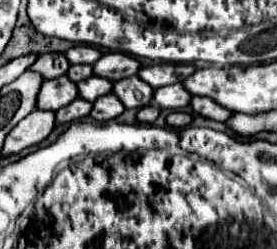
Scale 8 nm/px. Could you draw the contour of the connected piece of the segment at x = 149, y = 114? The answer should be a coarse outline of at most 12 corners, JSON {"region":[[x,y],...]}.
{"region":[[147,105],[137,113],[141,123],[153,123],[161,115],[159,105]]}

